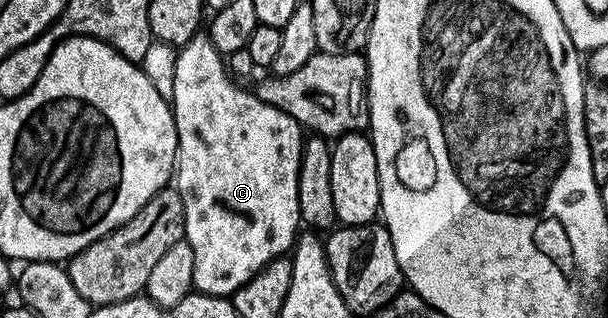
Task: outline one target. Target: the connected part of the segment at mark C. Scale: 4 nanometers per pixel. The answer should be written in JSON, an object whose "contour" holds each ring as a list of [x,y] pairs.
{"contour":[[[202,33],[188,40],[177,52],[176,81],[174,82],[174,98],[172,110],[174,124],[178,134],[178,161],[176,164],[176,190],[184,201],[184,225],[186,234],[184,241],[192,245],[192,281],[193,290],[199,295],[233,296],[240,285],[244,285],[270,259],[285,256],[293,248],[299,234],[302,218],[300,217],[300,165],[302,164],[302,145],[304,142],[304,128],[291,115],[268,105],[258,99],[253,90],[241,91],[239,84],[232,78],[227,64],[224,62],[223,52],[217,51],[212,41]]]}

